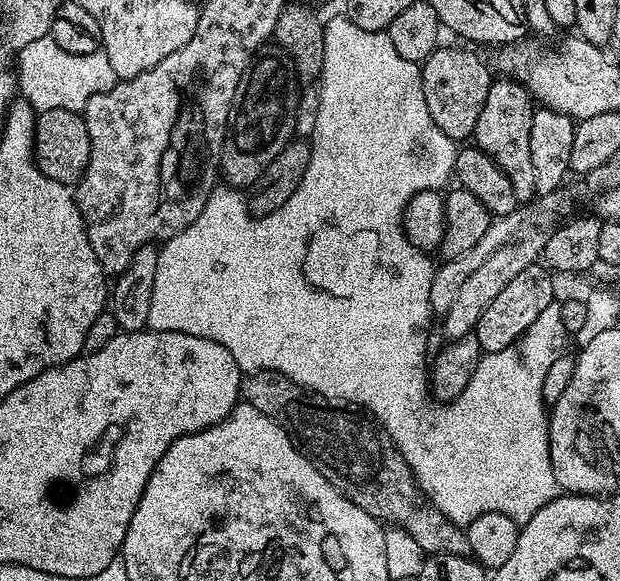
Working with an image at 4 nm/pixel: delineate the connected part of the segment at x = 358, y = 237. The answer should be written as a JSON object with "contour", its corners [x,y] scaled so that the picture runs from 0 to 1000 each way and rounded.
{"contour":[[[548,28],[521,38],[521,67],[521,120],[511,136],[511,220],[498,239],[498,289],[492,289],[492,303],[485,317],[479,317],[479,330],[473,330],[473,337],[466,337],[466,344],[460,344],[460,351],[453,351],[453,358],[447,358],[440,367],[413,372],[400,363],[394,336],[385,336],[390,332],[384,325],[360,317],[342,327],[331,358],[324,358],[324,372],[318,372],[318,379],[311,379],[305,392],[261,418],[253,448],[253,482],[247,482],[247,516],[240,523],[239,563],[260,571],[292,571],[305,578],[324,578],[331,585],[350,585],[350,592],[363,592],[363,599],[376,606],[376,620],[382,620],[387,639],[444,637],[461,647],[466,656],[489,664],[494,671],[503,671],[508,678],[548,695],[584,702],[631,752],[690,864],[726,898],[735,898],[750,909],[782,881],[808,881],[829,898],[850,898],[868,878],[879,874],[905,850],[882,785],[885,706],[869,683],[882,630],[892,627],[897,608],[910,601],[911,570],[905,558],[902,520],[889,520],[885,530],[873,537],[866,551],[860,551],[850,570],[827,592],[821,592],[819,601],[808,599],[808,606],[795,606],[790,613],[781,614],[766,637],[763,654],[756,654],[753,671],[744,675],[744,682],[737,682],[727,692],[702,690],[692,663],[689,566],[695,561],[695,547],[698,549],[692,496],[698,489],[705,458],[689,446],[694,442],[687,435],[660,420],[660,413],[650,403],[650,361],[674,327],[713,329],[723,318],[719,313],[729,312],[737,248],[729,238],[718,234],[718,227],[711,227],[711,220],[698,213],[698,200],[692,200],[677,108],[661,107],[653,103],[653,96],[645,96],[623,55],[576,48],[576,41],[569,41],[566,31]]]}

